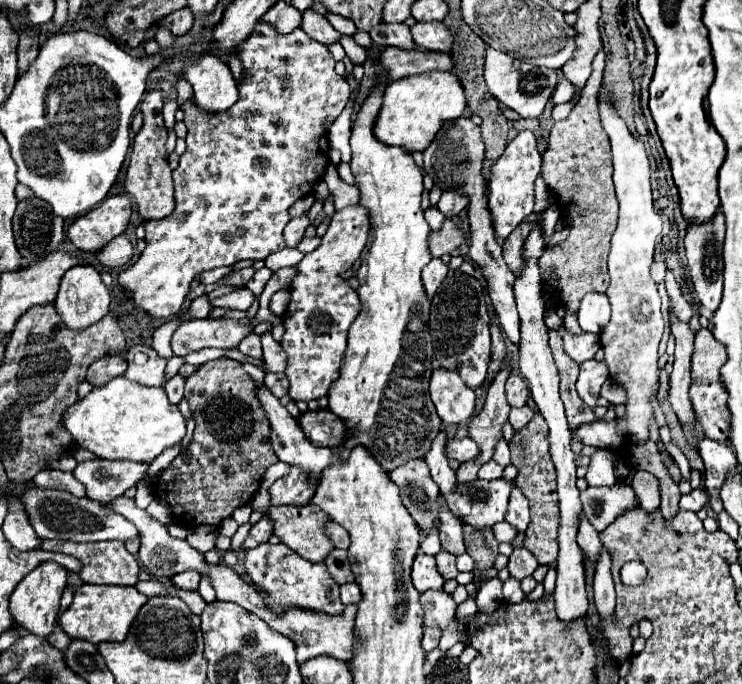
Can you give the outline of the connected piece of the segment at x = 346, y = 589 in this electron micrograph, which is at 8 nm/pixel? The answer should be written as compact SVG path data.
M346 583L340 587L340 599L344 605L350 605L350 603L358 603L362 597L360 593L360 587L356 583Z

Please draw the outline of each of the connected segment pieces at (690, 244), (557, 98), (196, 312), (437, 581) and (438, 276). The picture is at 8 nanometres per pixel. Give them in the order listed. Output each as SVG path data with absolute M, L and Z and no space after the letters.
M722 209L716 211L716 215L708 223L696 223L688 225L686 237L684 237L684 249L686 249L686 259L688 259L688 269L690 277L694 283L694 293L700 301L700 307L704 311L714 313L714 309L720 305L722 299L722 243L724 243L724 213Z
M566 79L559 80L556 89L552 96L552 102L554 105L568 102L574 95L574 86Z
M202 295L202 297L194 299L190 303L188 311L190 311L192 317L208 317L208 313L210 313L210 299L208 299L208 295Z
M418 553L414 559L414 565L412 565L412 581L420 593L424 593L428 589L442 589L444 579L436 569L436 559L430 555Z
M432 259L426 265L426 269L422 271L422 283L424 283L424 289L426 289L428 299L432 299L436 295L436 289L444 281L446 273L448 273L448 267L442 263L442 259Z

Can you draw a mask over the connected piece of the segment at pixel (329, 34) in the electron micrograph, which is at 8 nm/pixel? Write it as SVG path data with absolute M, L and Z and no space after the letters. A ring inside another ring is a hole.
M306 11L302 15L302 29L304 29L304 33L308 33L310 39L314 39L326 47L332 43L340 43L340 39L342 39L342 35L328 23L328 19L318 15L316 11Z

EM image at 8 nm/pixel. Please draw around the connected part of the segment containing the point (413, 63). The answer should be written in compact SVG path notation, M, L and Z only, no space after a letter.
M384 49L382 65L390 73L392 79L402 79L426 71L450 71L452 59L448 53L424 53L414 49L412 53L404 53L404 49Z

